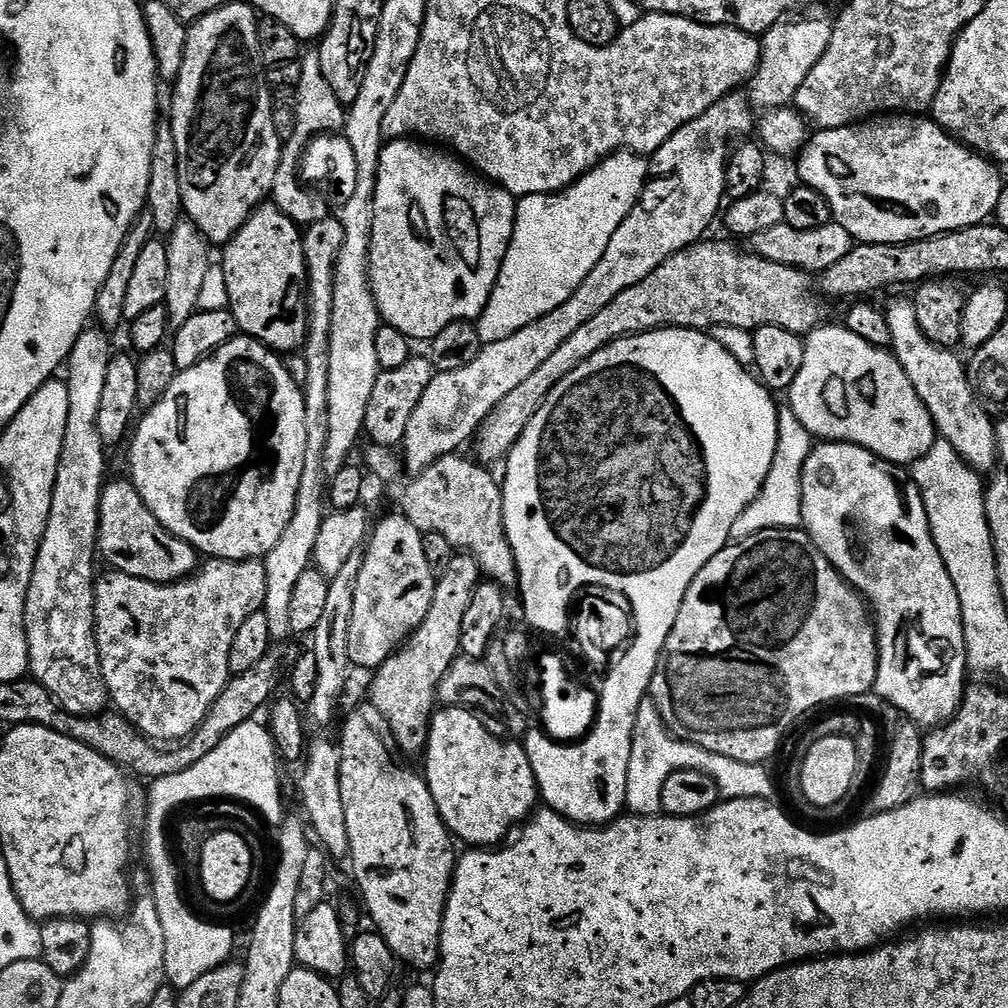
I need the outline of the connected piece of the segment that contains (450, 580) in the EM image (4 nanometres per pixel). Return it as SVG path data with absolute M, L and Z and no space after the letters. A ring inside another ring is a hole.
M467 554L453 555L450 566L439 573L434 598L424 621L384 664L375 669L373 676L376 677L372 680L375 715L388 723L386 732L391 743L408 756L419 757L427 749L428 727L438 708L436 691L446 670L450 670L456 657L461 655L462 617L470 606L470 598L474 598L474 590L481 583L482 573L476 559Z

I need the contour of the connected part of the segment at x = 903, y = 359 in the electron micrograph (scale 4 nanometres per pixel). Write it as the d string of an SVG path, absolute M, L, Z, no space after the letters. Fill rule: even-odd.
M911 299L896 300L886 308L890 322L891 353L906 370L906 378L918 390L918 398L926 406L934 422L939 439L950 442L954 450L976 472L991 473L996 467L996 425L993 417L978 402L968 380L965 361L956 357L955 351L940 348L918 326L918 317Z

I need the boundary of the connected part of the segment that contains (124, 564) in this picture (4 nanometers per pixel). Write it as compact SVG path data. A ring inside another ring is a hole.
M128 478L109 479L104 485L100 496L98 552L109 569L155 584L174 584L191 577L198 567L196 549L160 525Z

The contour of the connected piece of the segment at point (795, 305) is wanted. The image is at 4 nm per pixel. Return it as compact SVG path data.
M705 238L700 243L691 244L686 250L674 254L666 262L662 262L662 266L658 266L658 270L654 270L654 274L650 274L650 278L642 278L642 282L638 282L638 286L630 286L630 290L622 290L622 294L618 294L618 298L614 298L614 302L610 302L610 306L602 306L602 310L598 310L598 314L594 314L594 318L590 318L590 322L585 322L579 330L574 330L574 334L570 334L570 338L566 338L566 342L562 342L562 346L558 346L558 350L554 350L554 354L550 354L550 358L546 358L546 362L542 362L542 366L538 366L538 370L534 370L534 374L530 374L530 378L526 378L526 382L522 382L522 386L517 386L509 396L502 398L502 402L484 419L484 423L480 425L480 431L474 437L474 445L476 444L475 459L485 466L492 466L495 460L503 461L508 453L512 451L512 447L518 442L522 430L526 430L526 426L530 426L530 418L534 418L534 414L538 414L542 402L546 402L550 390L554 390L554 386L558 386L558 382L562 382L562 378L566 378L566 374L570 374L570 370L582 366L582 362L586 362L586 358L590 358L590 354L598 354L598 350L602 350L610 342L621 340L624 336L637 336L640 332L652 332L655 328L698 328L701 330L741 328L745 334L751 334L762 326L782 326L782 330L790 330L795 336L804 338L807 337L809 332L813 332L814 329L821 327L825 323L825 301L822 299L817 285L809 273L803 272L801 268L791 268L790 266L782 266L778 262L770 262L751 250L743 252L742 249L735 248L734 245L727 244L724 240L712 239Z

